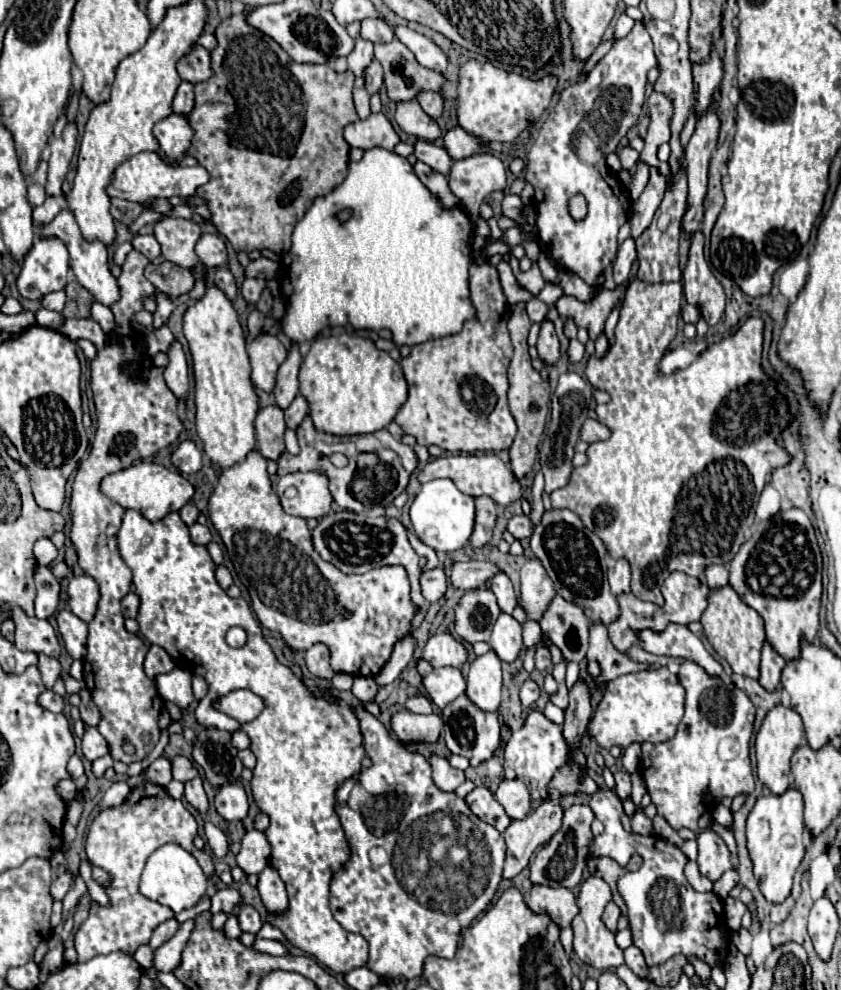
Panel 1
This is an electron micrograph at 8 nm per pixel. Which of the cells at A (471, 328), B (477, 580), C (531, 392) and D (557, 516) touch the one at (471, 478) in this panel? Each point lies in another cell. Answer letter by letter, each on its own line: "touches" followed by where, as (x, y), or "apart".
A: touches (479, 452)
B: apart
C: touches (513, 473)
D: apart

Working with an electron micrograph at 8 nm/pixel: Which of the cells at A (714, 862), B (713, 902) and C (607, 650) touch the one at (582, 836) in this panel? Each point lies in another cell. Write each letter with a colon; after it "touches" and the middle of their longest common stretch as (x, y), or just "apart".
A: apart
B: touches (589, 846)
C: apart

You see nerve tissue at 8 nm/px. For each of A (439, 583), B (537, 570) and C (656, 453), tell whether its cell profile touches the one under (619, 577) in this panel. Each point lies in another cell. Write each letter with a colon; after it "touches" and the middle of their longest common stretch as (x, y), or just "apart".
A: apart
B: apart
C: touches (630, 569)

